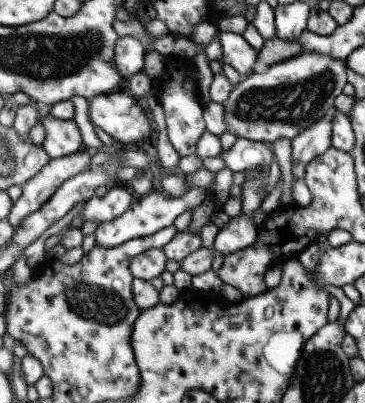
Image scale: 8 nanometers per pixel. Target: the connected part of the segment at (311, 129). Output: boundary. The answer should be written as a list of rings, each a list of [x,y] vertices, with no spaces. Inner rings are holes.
[[[334,111],[325,113],[325,116],[304,128],[290,140],[290,166],[296,164],[293,163],[294,160],[307,166],[313,157],[323,154],[330,147]]]

